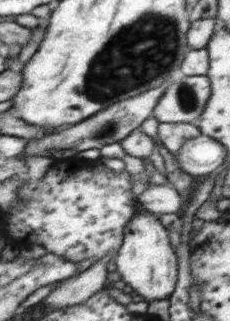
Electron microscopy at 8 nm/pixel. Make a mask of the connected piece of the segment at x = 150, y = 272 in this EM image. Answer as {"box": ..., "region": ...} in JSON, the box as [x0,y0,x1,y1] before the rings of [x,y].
{"box":[114,212,179,302],"region":[[[151,212],[136,213],[124,228],[123,244],[114,258],[117,265],[114,278],[119,280],[120,285],[130,285],[136,299],[144,299],[146,302],[168,299],[178,281],[178,256],[179,253],[171,247],[170,236],[160,218]]]}

